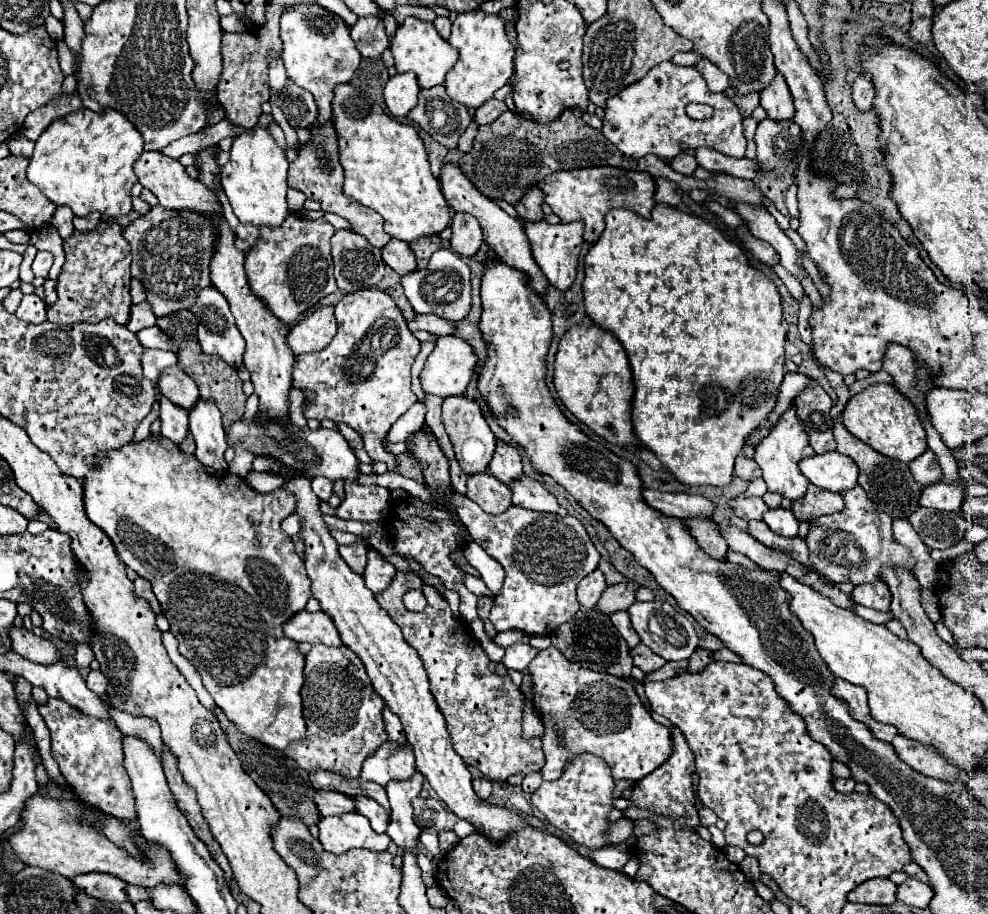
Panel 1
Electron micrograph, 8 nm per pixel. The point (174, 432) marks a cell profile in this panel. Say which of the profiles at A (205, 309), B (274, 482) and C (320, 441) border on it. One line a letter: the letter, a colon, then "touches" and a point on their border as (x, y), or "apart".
A: apart
B: apart
C: apart

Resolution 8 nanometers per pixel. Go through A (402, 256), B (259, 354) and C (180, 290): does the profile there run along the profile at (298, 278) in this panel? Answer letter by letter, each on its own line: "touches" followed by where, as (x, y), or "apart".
A: apart
B: touches (260, 297)
C: apart

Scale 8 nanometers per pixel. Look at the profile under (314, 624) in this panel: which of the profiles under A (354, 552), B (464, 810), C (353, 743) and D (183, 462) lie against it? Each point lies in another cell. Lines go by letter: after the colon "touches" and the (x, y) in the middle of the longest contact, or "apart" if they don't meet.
A: apart
B: touches (334, 625)
C: touches (327, 644)
D: touches (284, 631)

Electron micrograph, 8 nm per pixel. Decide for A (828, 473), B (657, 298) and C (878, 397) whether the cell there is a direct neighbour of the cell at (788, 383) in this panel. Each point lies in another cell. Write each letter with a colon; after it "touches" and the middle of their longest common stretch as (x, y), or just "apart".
A: apart
B: touches (775, 402)
C: apart

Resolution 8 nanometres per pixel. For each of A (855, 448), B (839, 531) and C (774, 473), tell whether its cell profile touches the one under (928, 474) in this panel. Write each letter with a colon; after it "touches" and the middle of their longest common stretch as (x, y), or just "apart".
A: touches (913, 476)
B: apart
C: apart

